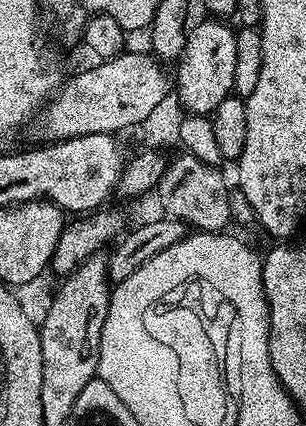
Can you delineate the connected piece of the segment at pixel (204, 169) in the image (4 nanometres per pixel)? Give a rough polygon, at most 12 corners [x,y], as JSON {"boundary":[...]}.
{"boundary":[[192,153],[168,160],[157,194],[195,231],[232,224],[229,184]]}

